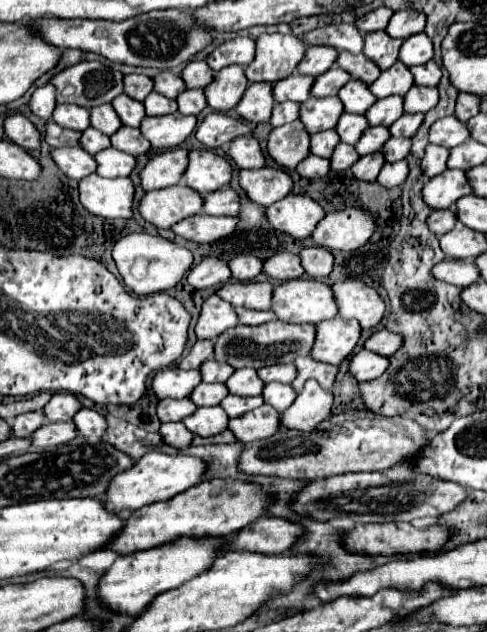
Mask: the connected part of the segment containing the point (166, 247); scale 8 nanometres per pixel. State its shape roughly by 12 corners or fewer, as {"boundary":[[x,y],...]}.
{"boundary":[[146,232],[120,238],[112,258],[138,296],[174,288],[188,248]]}

